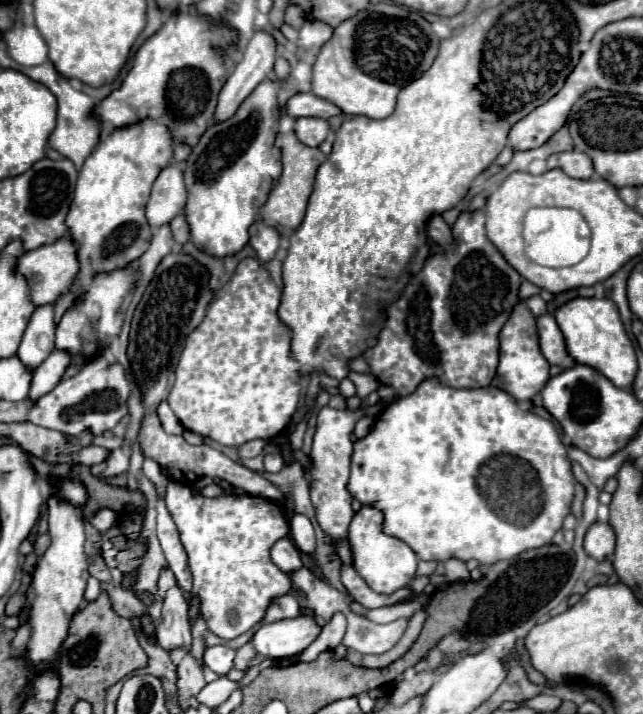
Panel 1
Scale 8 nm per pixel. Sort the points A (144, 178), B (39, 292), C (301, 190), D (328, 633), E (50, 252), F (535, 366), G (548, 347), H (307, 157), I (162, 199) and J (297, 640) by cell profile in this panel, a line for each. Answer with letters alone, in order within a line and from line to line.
A
B E
C H
D
F
G
I
J

